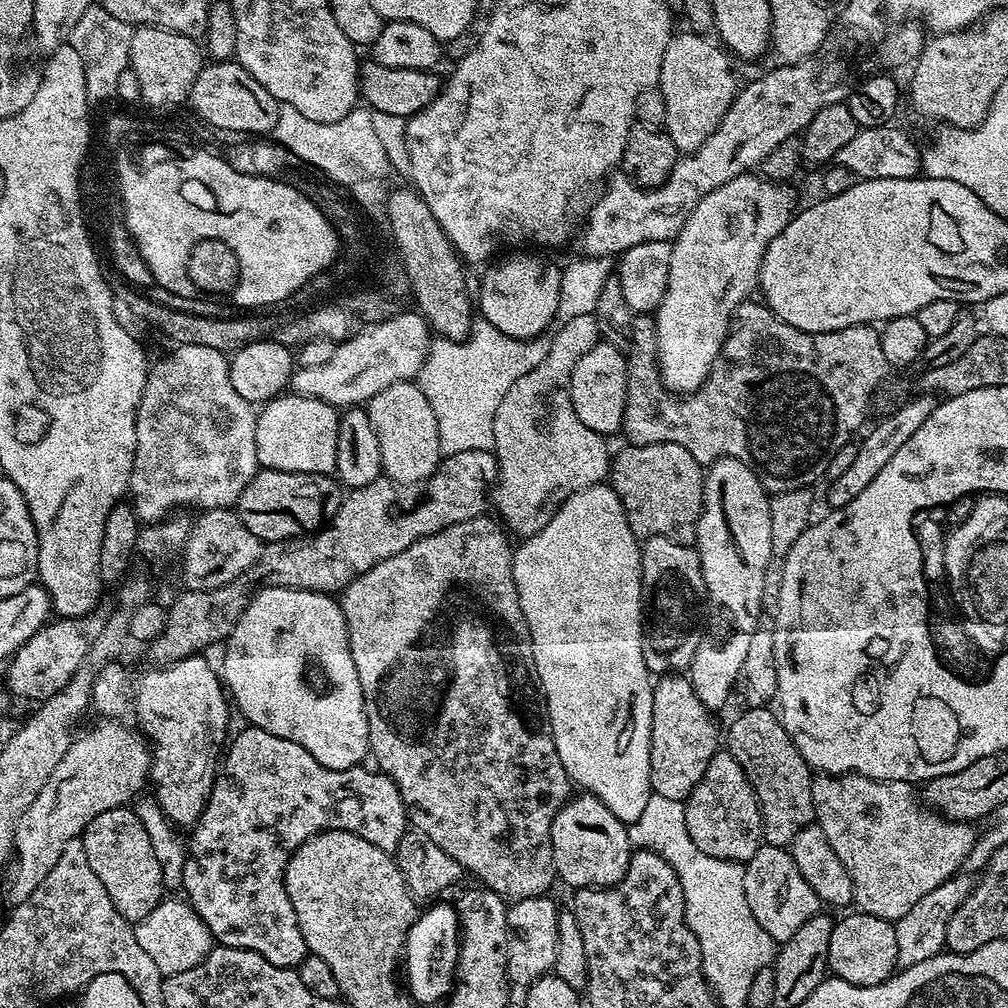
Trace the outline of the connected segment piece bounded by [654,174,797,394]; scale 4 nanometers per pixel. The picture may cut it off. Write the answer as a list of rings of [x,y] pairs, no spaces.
[[[759,174],[736,176],[718,186],[686,218],[682,230],[671,241],[670,270],[664,297],[654,313],[656,326],[656,363],[660,366],[660,381],[673,394],[687,394],[704,384],[704,379],[720,359],[720,349],[728,337],[728,330],[738,305],[745,303],[757,287],[760,263],[777,234],[788,225],[797,207],[796,196],[784,182],[766,180]]]

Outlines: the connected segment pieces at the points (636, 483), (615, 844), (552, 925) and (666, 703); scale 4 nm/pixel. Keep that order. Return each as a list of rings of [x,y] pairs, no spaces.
[[[674,442],[665,444],[629,443],[620,453],[610,460],[610,487],[616,491],[624,507],[630,530],[638,538],[661,536],[670,538],[670,542],[678,542],[689,546],[696,543],[696,523],[702,510],[704,497],[705,469],[686,450],[686,446],[678,446]]]
[[[573,795],[568,803],[558,810],[552,823],[552,863],[556,865],[557,877],[561,881],[564,879],[569,884],[569,889],[613,888],[626,874],[633,851],[626,825],[597,796]]]
[[[551,895],[517,900],[508,908],[508,978],[513,985],[527,986],[549,975],[556,967],[558,954],[558,918],[561,909],[551,900]]]
[[[664,674],[652,689],[652,745],[650,778],[652,791],[662,798],[687,801],[688,795],[702,782],[710,758],[718,751],[713,713],[698,698],[691,679],[684,674]]]

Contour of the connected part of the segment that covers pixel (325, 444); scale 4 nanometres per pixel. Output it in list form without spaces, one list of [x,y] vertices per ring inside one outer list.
[[[281,394],[275,400],[267,401],[259,409],[256,418],[256,453],[259,467],[273,468],[279,472],[315,472],[317,474],[335,469],[340,417],[341,413],[333,405],[313,396]]]

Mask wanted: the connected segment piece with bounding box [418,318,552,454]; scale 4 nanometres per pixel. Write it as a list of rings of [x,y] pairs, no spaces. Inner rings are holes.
[[[477,319],[466,340],[446,340],[436,338],[431,341],[428,356],[418,377],[422,394],[426,394],[426,402],[430,402],[430,410],[434,410],[434,418],[438,418],[438,438],[440,451],[447,454],[462,450],[494,449],[494,414],[498,410],[498,402],[506,398],[506,390],[522,378],[522,374],[530,374],[552,345],[547,335],[533,336],[531,340],[516,340],[513,336],[502,334],[490,322]]]

